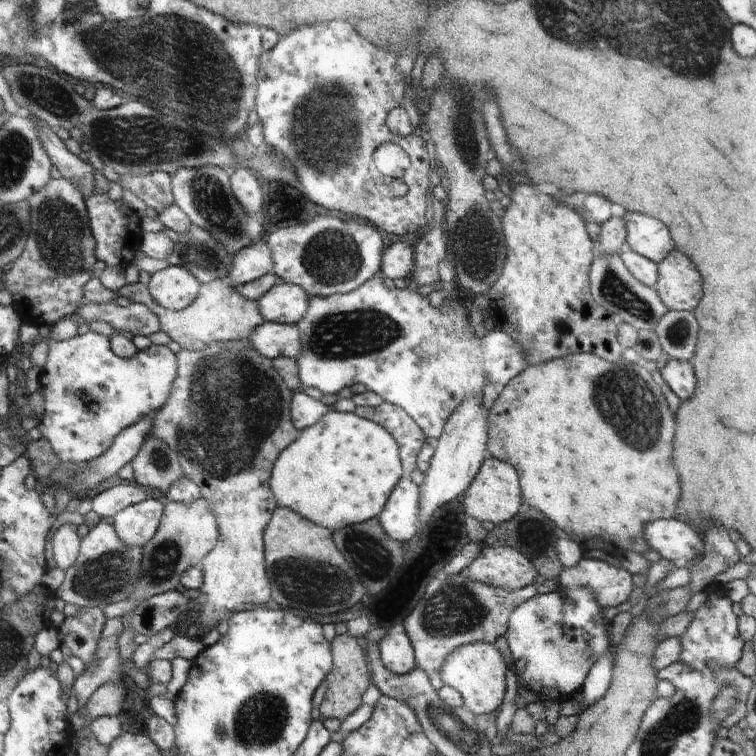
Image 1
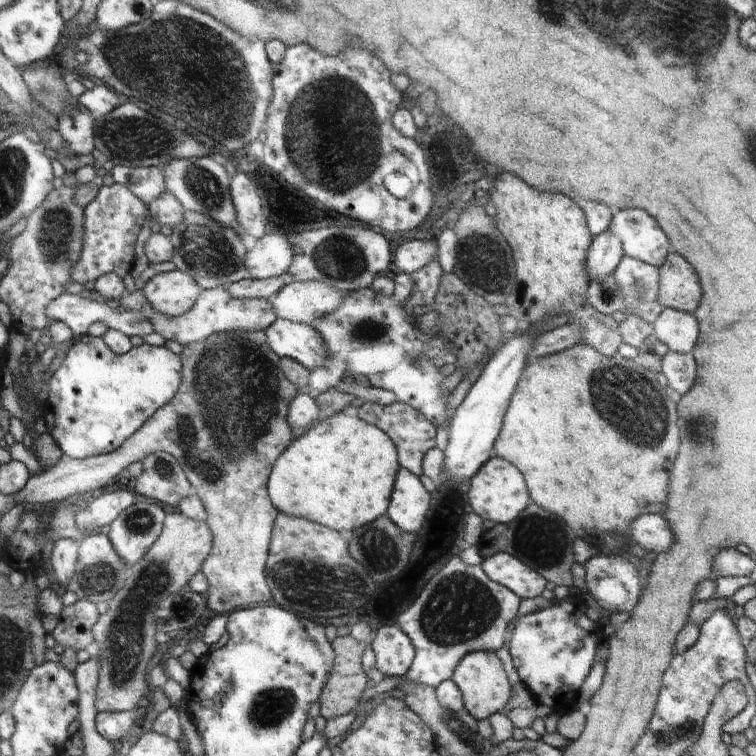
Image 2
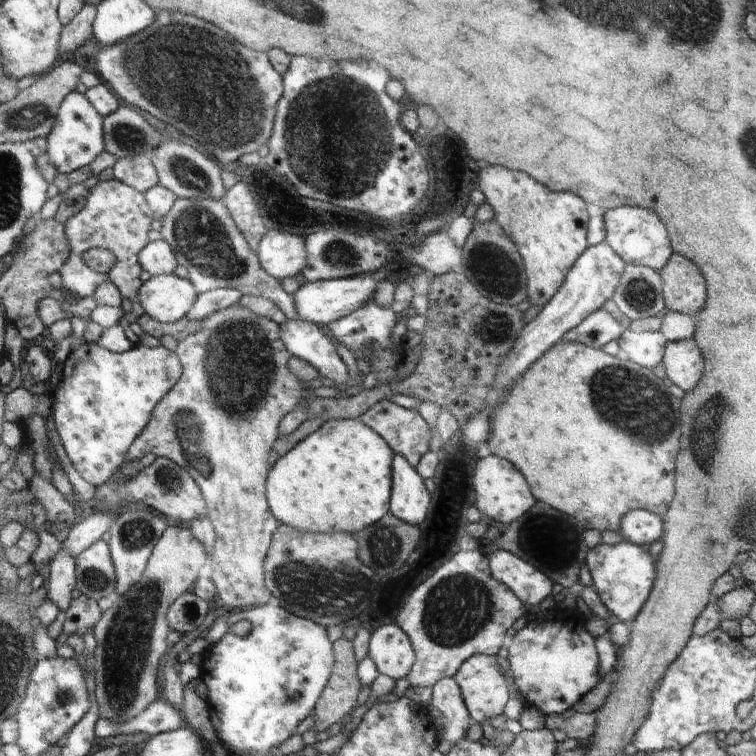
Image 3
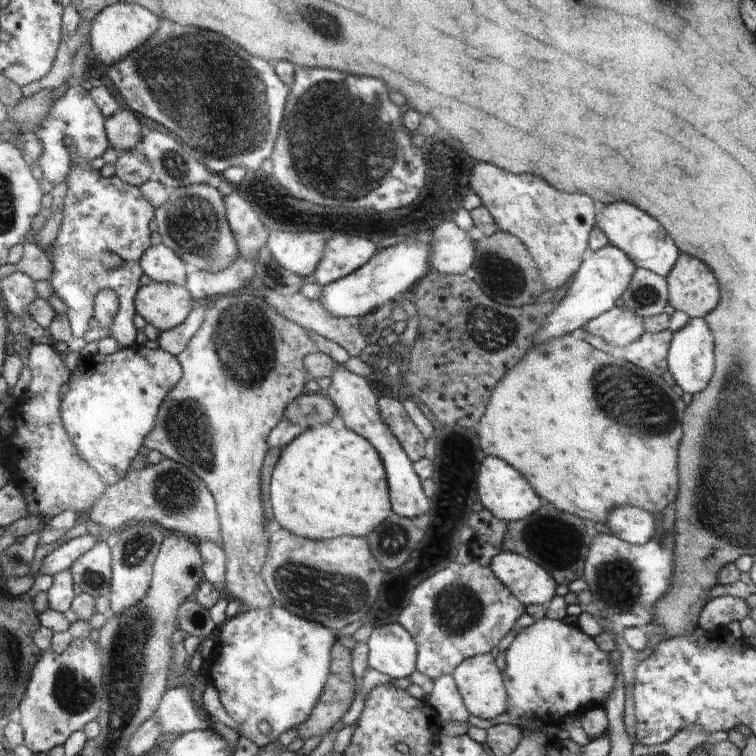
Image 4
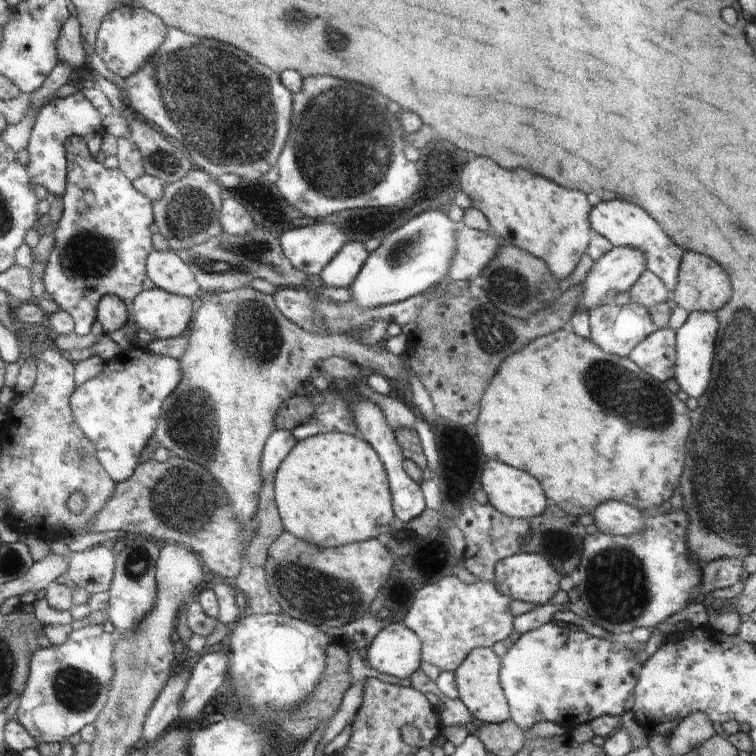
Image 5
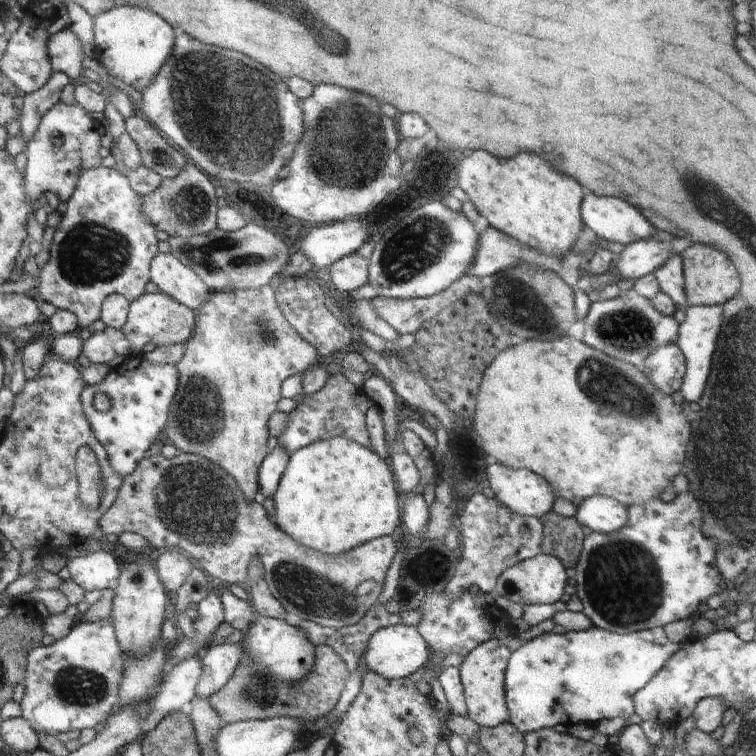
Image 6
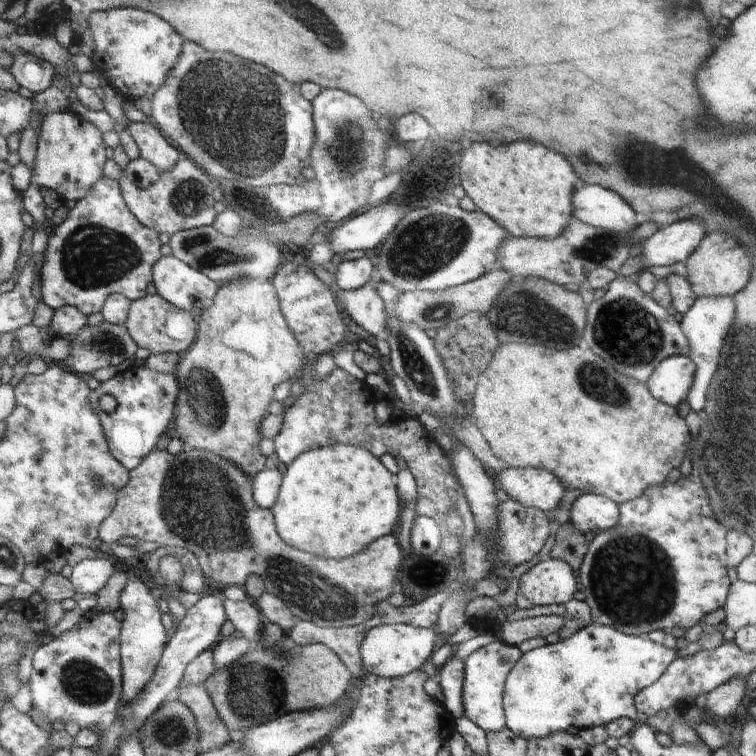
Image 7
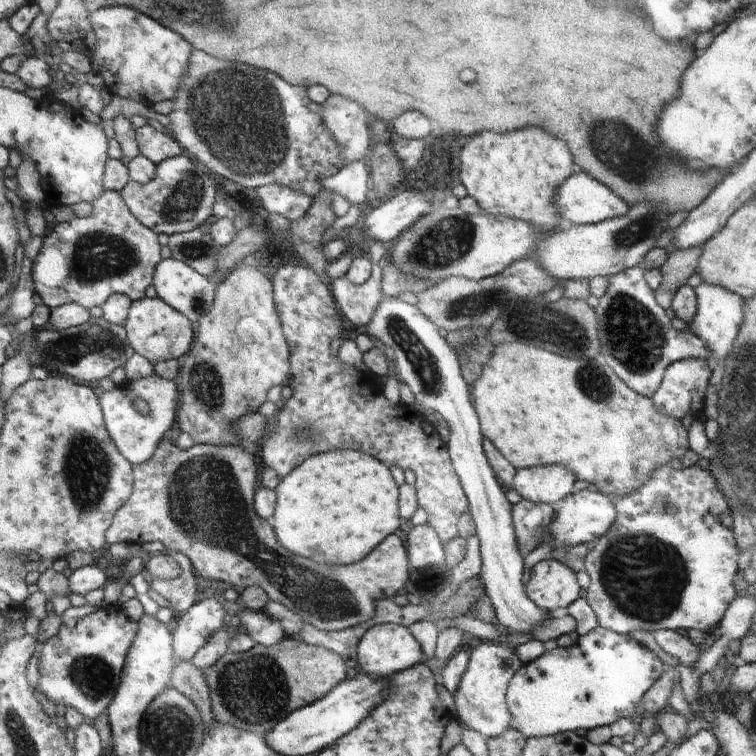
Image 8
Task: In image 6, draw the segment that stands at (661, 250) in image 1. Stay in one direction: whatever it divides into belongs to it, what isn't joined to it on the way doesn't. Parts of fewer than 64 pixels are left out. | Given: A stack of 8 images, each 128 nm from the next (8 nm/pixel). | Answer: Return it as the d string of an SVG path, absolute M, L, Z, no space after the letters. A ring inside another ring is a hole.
M590 194L584 198L583 223L602 240L630 244L656 237L652 224L626 200L600 198ZM674 256L668 264L653 272L659 287L675 303L687 303L686 276L683 274L683 258Z

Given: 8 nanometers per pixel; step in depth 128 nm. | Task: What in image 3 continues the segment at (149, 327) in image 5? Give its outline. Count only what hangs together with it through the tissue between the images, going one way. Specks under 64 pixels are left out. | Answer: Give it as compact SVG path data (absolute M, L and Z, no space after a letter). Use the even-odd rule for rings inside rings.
M179 272L151 277L144 283L139 302L156 320L172 324L191 313L200 295L195 283L180 278Z

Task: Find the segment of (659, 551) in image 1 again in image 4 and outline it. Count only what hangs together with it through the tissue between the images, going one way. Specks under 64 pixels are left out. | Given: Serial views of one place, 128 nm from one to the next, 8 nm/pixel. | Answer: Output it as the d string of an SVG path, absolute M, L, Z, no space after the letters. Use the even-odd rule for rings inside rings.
M624 506L611 512L605 523L610 534L617 535L633 545L643 545L656 534L656 520L648 511L632 506Z

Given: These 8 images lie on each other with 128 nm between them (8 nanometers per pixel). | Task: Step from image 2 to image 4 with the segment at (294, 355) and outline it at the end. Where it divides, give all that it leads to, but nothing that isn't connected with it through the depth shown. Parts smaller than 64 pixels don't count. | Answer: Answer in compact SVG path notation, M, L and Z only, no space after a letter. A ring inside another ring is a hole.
M336 361L336 364L338 364L338 368L332 374L332 384L325 393L334 402L338 416L343 418L346 425L355 430L356 434L361 434L364 438L367 438L372 446L375 446L376 450L379 451L380 458L383 459L383 465L387 471L392 512L408 518L428 513L428 498L424 496L421 478L416 474L414 463L396 438L395 432L384 419L383 412L379 408L378 394L365 377L349 372L344 367L344 363Z

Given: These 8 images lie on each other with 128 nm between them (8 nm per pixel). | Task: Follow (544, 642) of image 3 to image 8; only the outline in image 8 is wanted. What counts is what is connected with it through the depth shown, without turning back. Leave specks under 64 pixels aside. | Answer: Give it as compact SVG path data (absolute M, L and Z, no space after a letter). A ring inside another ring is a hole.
M598 625L594 630L588 632L584 636L579 636L576 640L576 644L572 644L570 648L554 648L550 652L542 653L542 656L538 656L534 662L528 662L524 664L522 669L512 677L511 684L507 688L507 706L511 711L511 726L510 728L515 728L521 731L527 739L530 737L544 737L552 736L567 731L575 731L579 728L584 728L584 730L598 729L601 726L609 726L613 722L620 720L622 718L628 718L632 720L634 712L636 712L636 706L640 702L640 698L650 692L652 685L659 680L662 674L662 670L665 670L667 666L662 666L662 662L657 655L652 654L651 650L648 650L647 646L642 646L636 639L630 638L630 635L618 634L616 631L608 630L607 628L602 628Z

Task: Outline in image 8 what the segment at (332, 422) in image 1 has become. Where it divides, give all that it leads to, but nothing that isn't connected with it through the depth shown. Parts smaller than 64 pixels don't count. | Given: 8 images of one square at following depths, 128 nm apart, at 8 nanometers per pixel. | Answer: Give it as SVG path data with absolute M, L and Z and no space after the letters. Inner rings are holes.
M328 450L304 461L275 488L277 501L270 518L279 541L294 554L330 564L349 565L363 561L400 526L398 486L383 462L360 450Z

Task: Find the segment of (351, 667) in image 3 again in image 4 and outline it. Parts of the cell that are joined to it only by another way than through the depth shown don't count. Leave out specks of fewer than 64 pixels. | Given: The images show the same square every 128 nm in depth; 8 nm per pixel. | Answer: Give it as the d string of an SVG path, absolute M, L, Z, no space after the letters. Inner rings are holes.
M336 642L332 649L330 678L323 686L322 696L318 698L319 702L308 720L296 728L300 738L308 740L312 736L322 737L348 712L356 694L356 680L350 662L350 649Z

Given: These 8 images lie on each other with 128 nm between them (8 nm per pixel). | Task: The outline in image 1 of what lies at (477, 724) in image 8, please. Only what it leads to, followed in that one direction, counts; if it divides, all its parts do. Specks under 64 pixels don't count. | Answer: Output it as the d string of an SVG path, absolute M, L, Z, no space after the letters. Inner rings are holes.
M472 642L460 646L443 666L443 682L463 695L463 706L475 715L494 712L506 694L506 664L493 643Z

